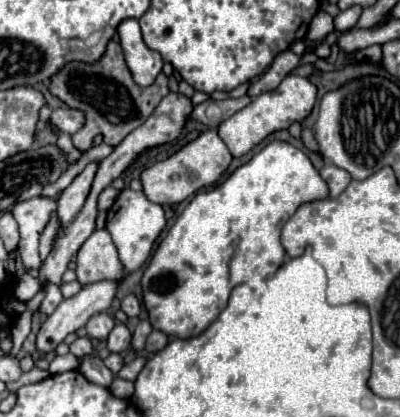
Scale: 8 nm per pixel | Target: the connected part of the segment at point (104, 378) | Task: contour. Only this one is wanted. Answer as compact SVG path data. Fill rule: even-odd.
M84 358L80 364L80 372L94 384L100 384L102 388L108 388L112 382L110 370L104 366L100 358Z

